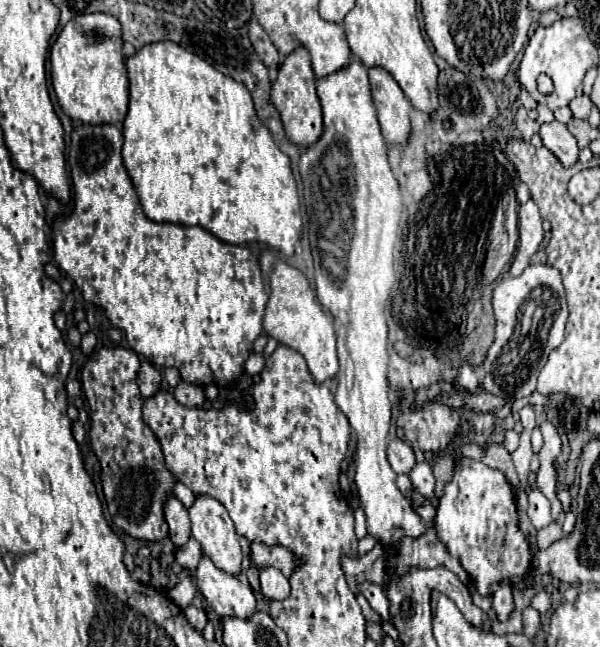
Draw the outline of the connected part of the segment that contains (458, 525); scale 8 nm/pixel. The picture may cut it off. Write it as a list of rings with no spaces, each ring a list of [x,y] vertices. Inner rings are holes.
[[[460,459],[438,501],[434,529],[438,539],[448,547],[448,553],[460,559],[480,595],[492,595],[500,583],[518,589],[526,587],[534,553],[520,529],[514,487],[500,469],[492,469],[474,459]]]

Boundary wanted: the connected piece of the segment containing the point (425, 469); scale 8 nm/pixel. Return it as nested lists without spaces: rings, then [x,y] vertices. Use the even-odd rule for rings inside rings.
[[[416,463],[414,469],[410,471],[410,481],[412,481],[413,488],[425,497],[430,497],[434,503],[438,501],[434,495],[434,475],[430,465],[424,463]]]

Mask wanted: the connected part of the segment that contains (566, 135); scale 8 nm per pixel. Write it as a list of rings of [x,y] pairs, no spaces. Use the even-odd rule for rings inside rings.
[[[560,121],[544,123],[540,127],[540,137],[544,145],[560,159],[564,167],[572,167],[578,161],[578,145],[574,135],[568,131],[568,127]]]

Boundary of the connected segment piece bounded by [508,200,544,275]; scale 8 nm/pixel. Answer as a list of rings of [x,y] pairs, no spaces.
[[[529,200],[528,203],[520,205],[518,211],[518,231],[520,231],[520,241],[518,241],[518,249],[516,255],[510,263],[510,275],[520,275],[526,267],[530,257],[536,253],[538,245],[544,239],[544,229],[542,229],[542,217],[538,213],[538,207],[534,201]]]

